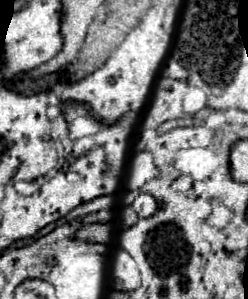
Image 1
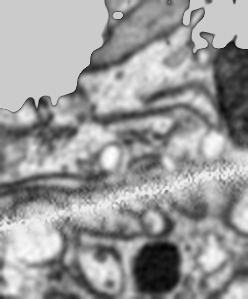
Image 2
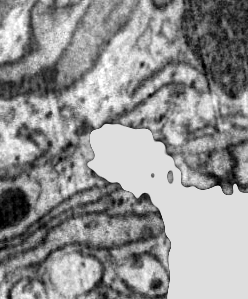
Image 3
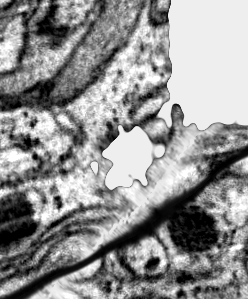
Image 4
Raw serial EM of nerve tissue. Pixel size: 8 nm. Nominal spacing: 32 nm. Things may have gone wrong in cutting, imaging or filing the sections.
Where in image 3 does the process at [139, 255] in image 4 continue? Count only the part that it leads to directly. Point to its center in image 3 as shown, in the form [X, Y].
[143, 273]

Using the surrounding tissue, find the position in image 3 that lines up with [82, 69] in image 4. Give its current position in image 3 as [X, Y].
[81, 54]

